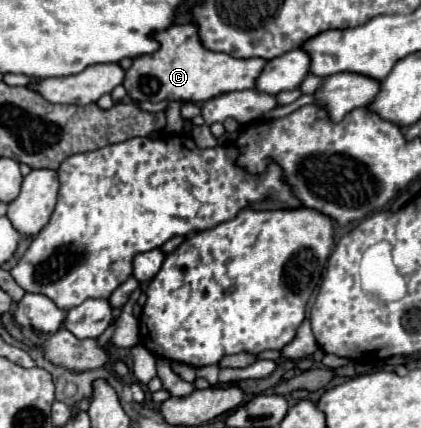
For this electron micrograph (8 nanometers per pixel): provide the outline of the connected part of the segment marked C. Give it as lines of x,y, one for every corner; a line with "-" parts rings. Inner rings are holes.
172,25
170,29
156,35
160,49
152,55
136,57
132,67
126,71
124,89
136,103
140,101
190,101
202,103
212,97
256,89
256,79
262,73
266,59
236,59
228,53
214,53
206,49
198,35
198,25

